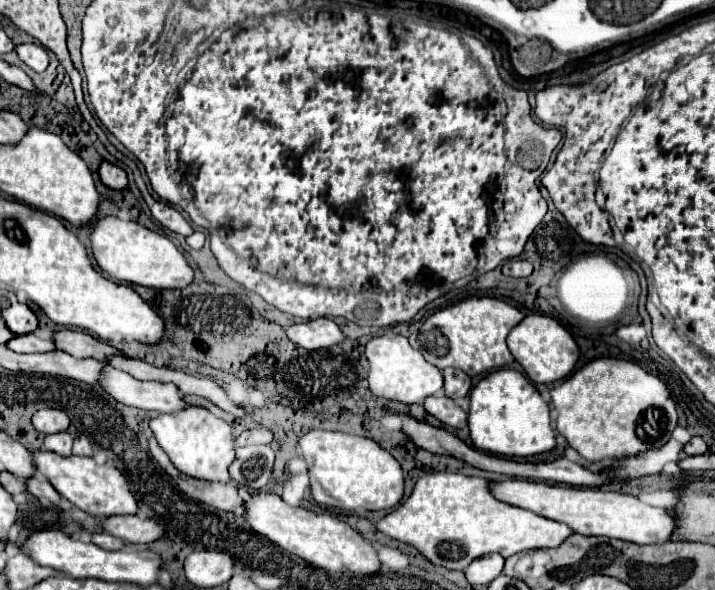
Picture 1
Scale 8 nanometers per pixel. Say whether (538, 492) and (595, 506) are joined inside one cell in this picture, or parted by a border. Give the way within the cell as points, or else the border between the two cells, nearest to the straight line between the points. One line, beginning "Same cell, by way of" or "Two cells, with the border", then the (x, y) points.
Same cell, by way of (595, 502)

